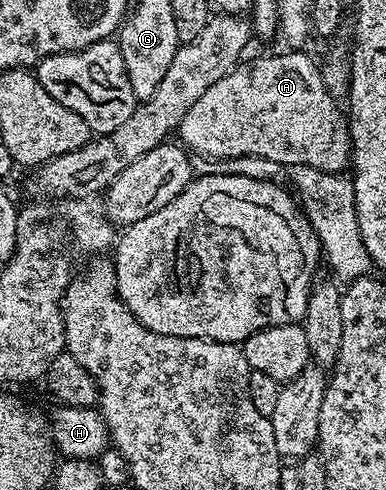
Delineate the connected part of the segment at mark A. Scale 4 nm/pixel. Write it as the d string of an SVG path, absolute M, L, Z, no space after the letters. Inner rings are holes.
M302 50L288 51L243 61L208 88L181 121L178 129L181 143L195 155L198 153L215 160L250 155L276 161L283 168L308 164L324 172L343 173L351 165L353 155L349 121L343 109L341 112L338 108L339 101L324 88L319 63L300 52Z

